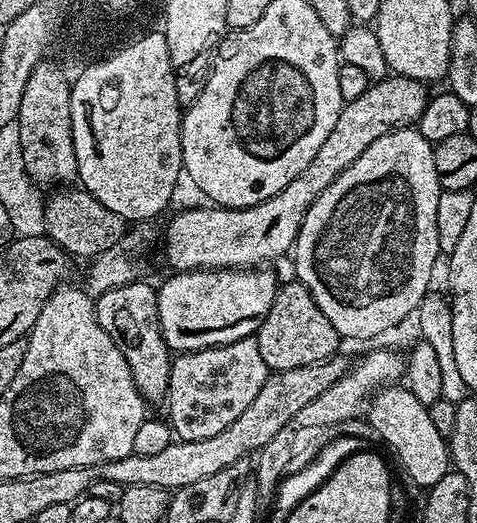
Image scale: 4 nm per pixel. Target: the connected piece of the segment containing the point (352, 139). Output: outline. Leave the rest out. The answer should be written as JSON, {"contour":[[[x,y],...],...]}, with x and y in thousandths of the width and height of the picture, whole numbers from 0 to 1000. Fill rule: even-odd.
{"contour":[[[811,145],[790,151],[746,191],[723,197],[671,291],[646,312],[646,321],[579,375],[507,402],[451,398],[440,390],[409,402],[382,402],[344,432],[348,501],[365,520],[394,516],[522,516],[574,505],[581,493],[610,484],[646,398],[736,314],[780,275],[824,249],[866,243],[889,214],[897,172],[862,149]]]}

